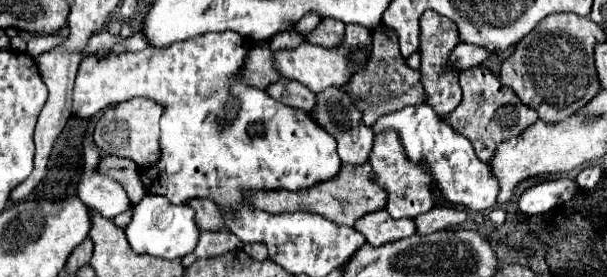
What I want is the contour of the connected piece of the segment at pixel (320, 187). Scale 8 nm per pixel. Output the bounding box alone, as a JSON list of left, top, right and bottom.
[245,162,387,226]

